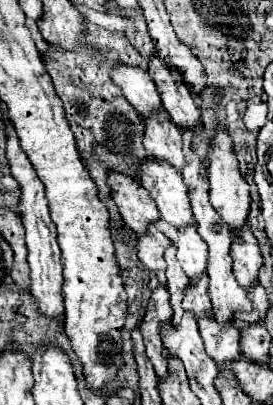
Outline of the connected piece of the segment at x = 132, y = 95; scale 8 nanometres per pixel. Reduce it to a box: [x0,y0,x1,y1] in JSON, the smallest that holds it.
[112,66,164,116]

